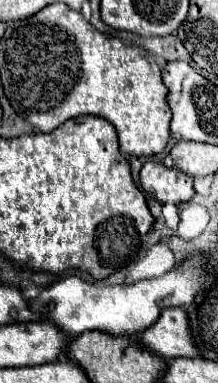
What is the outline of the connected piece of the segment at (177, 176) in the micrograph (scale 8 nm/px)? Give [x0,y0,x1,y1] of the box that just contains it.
[140,161,194,203]

